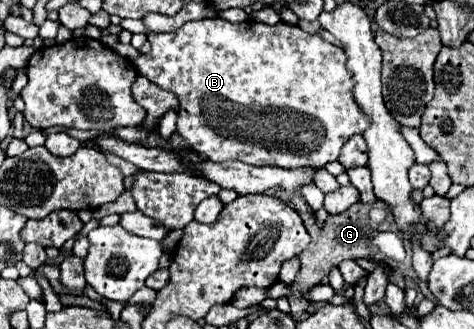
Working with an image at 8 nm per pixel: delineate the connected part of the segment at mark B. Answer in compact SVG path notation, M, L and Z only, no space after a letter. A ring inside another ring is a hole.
M204 18L186 22L168 34L148 32L140 20L122 20L120 28L146 34L152 50L136 58L134 68L180 98L176 132L194 152L212 162L240 160L252 166L278 166L286 170L324 168L340 156L350 136L368 130L370 120L360 112L352 96L352 76L344 68L344 50L298 26L286 22L268 26L252 20L232 24L222 18Z

